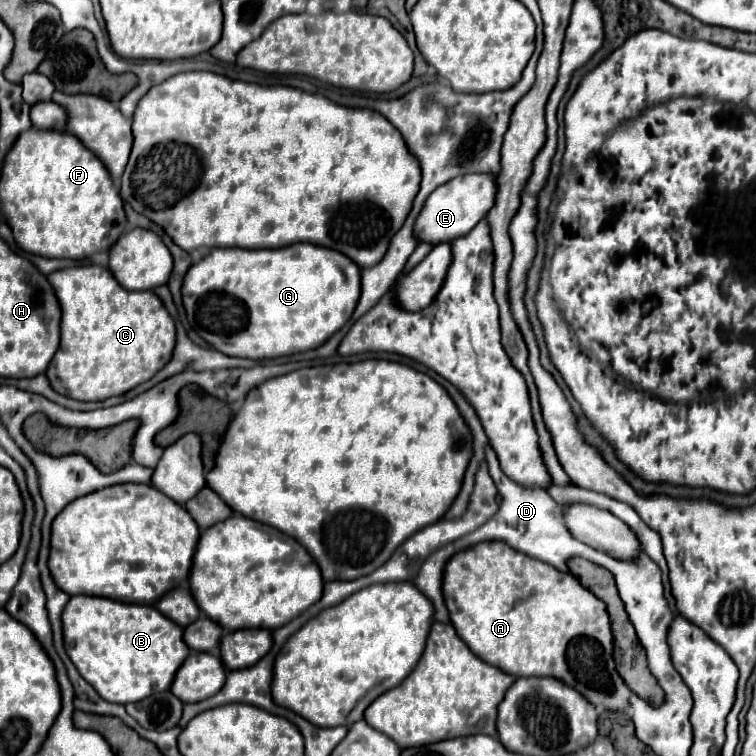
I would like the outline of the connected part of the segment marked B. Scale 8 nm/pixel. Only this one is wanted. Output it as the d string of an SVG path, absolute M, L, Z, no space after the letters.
M84 594L72 596L62 614L62 628L66 652L78 668L80 676L90 682L104 700L116 704L140 702L142 698L158 694L160 690L168 690L172 678L176 676L176 670L182 666L184 658L190 652L188 644L184 642L184 628L176 626L176 622L170 618L164 618L164 614L160 614L154 606L124 604L118 600Z

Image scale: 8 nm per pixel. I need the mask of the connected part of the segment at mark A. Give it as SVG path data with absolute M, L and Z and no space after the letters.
M482 542L480 546L474 546L474 548L468 548L456 556L450 558L450 562L446 564L446 570L444 570L444 584L442 584L442 590L444 590L444 600L446 600L446 606L450 610L450 620L456 628L456 632L460 634L460 638L464 638L464 642L468 644L468 648L484 662L488 662L490 666L496 666L500 670L504 670L506 674L512 674L514 678L530 678L530 676L536 676L536 678L542 678L542 676L548 676L548 678L556 678L556 680L562 680L566 686L572 686L574 690L578 690L590 704L594 704L596 708L602 708L602 710L614 710L614 712L620 712L620 710L626 710L630 706L630 696L632 696L632 690L628 690L628 686L624 684L624 680L620 680L620 674L616 670L616 660L614 660L614 636L612 636L612 628L610 628L610 618L608 618L608 612L606 612L606 606L604 602L600 602L592 592L588 592L584 586L580 586L578 578L572 576L572 574L566 574L566 572L560 572L556 568L552 568L550 564L546 562L538 562L534 558L528 558L526 554L522 552L516 552L512 550L510 546L506 546L504 542Z

